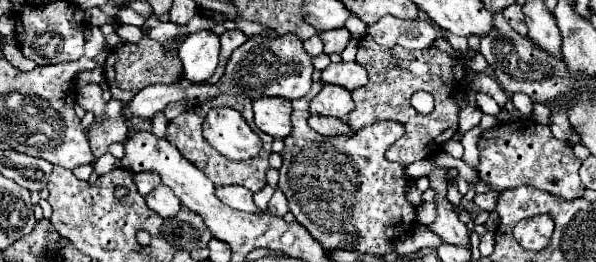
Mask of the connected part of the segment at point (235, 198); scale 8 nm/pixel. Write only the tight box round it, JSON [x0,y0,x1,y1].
[217,186,263,214]

